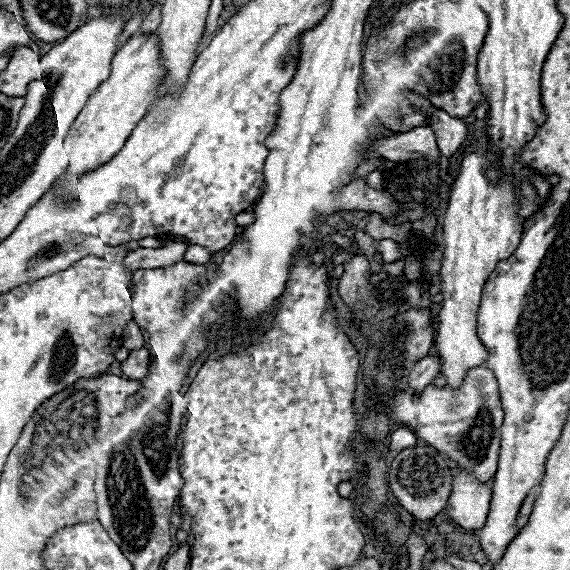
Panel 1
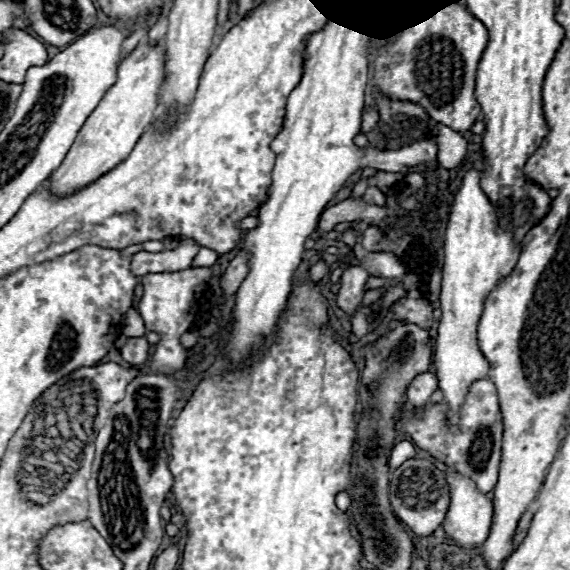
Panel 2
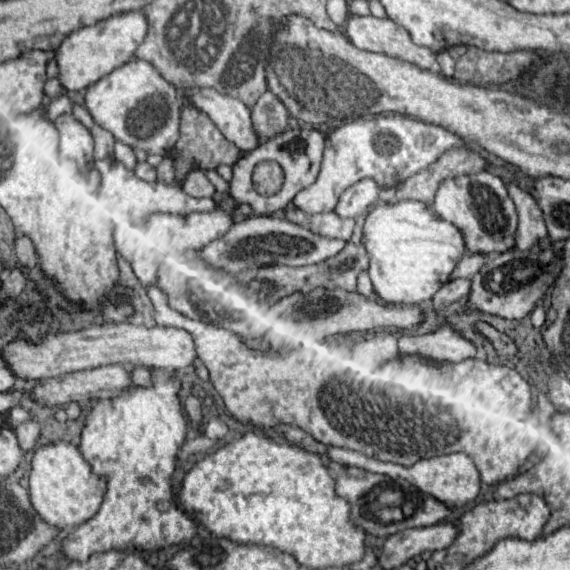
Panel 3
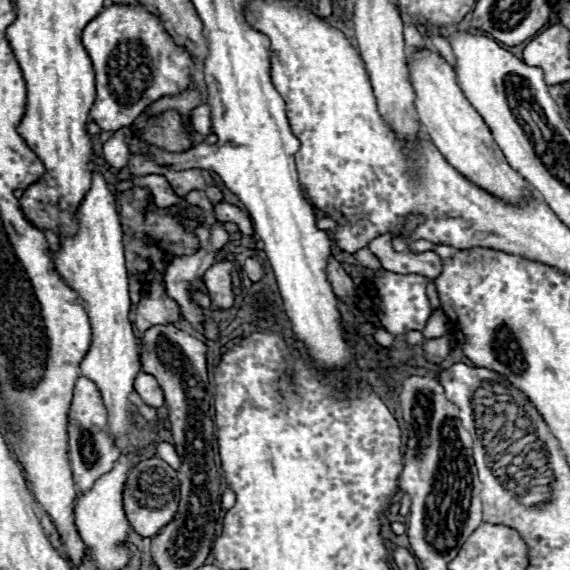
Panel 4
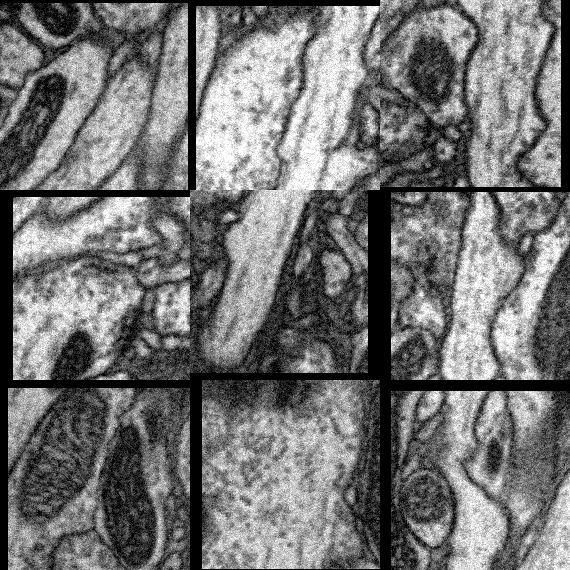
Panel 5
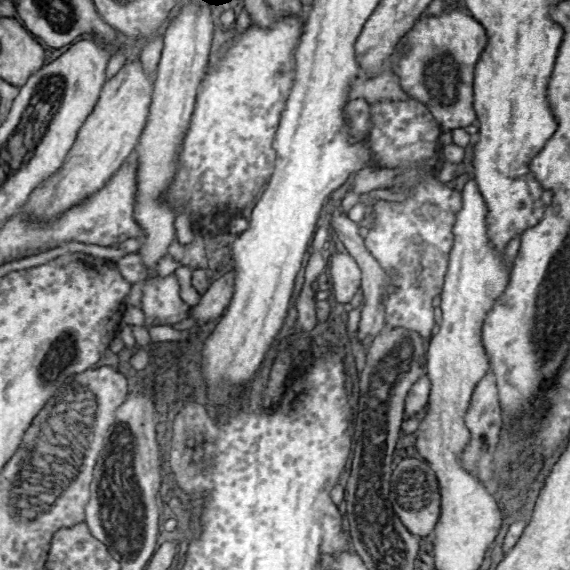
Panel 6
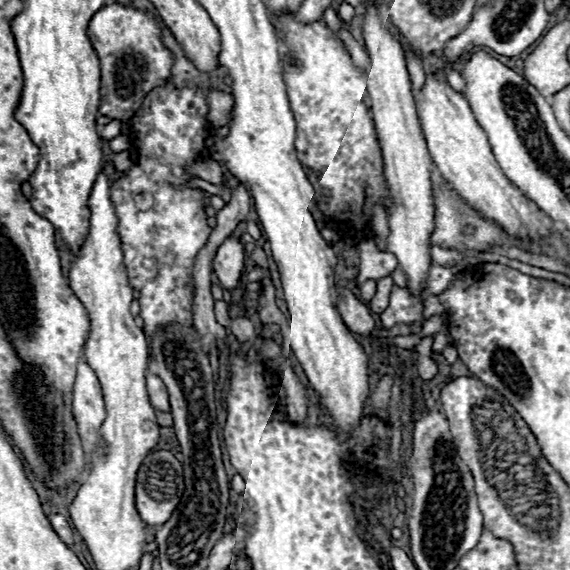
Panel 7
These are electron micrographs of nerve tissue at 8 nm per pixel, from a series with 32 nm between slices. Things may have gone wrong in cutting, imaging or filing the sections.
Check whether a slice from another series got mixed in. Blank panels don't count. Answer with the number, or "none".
3

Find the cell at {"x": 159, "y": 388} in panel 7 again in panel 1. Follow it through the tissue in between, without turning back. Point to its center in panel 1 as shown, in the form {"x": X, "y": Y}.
{"x": 426, "y": 371}

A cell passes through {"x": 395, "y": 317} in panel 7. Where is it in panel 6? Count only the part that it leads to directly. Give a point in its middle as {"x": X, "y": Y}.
{"x": 161, "y": 296}

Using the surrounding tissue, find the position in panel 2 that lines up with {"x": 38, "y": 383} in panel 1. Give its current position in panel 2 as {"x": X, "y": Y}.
{"x": 38, "y": 370}

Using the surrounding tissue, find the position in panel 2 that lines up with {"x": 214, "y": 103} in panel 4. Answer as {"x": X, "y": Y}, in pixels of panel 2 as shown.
{"x": 355, "y": 103}

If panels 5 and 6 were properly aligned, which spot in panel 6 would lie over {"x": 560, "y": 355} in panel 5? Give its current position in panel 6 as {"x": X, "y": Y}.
{"x": 549, "y": 354}

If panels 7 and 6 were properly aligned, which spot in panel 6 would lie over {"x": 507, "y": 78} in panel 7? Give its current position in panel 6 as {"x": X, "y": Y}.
{"x": 59, "y": 69}

